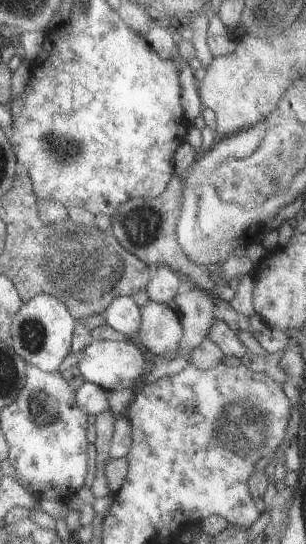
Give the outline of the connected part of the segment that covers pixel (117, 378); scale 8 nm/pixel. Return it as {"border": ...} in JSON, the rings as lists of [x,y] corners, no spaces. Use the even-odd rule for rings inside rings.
{"border":[[[118,297],[114,299],[108,309],[102,313],[108,327],[114,331],[126,335],[126,341],[92,341],[88,347],[84,347],[78,353],[78,371],[86,379],[86,383],[96,383],[104,391],[124,391],[124,389],[138,389],[144,383],[144,377],[148,373],[148,363],[138,349],[138,343],[134,341],[140,331],[140,307],[130,297]]]}

